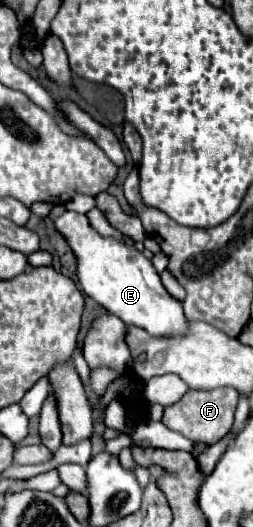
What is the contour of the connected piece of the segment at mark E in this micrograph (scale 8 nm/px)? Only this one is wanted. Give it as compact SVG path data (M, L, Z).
M64 211L60 217L56 217L54 229L66 239L76 257L76 277L82 291L98 305L118 315L126 325L142 327L156 337L178 335L186 331L182 303L166 293L154 265L136 247L112 237L102 237L88 223L86 215L80 215L76 211Z

